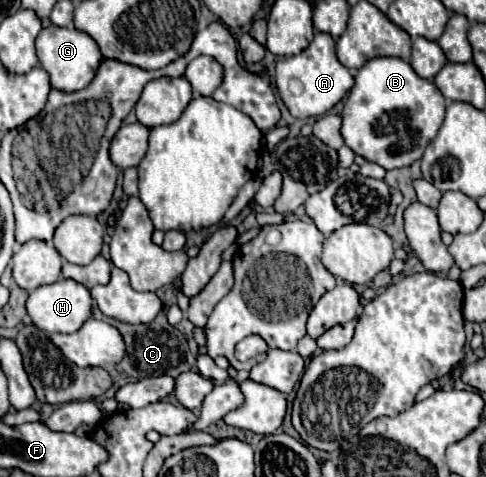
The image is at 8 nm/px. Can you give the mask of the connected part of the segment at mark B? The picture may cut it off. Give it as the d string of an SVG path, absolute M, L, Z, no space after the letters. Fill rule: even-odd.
M376 57L358 71L356 83L348 93L342 111L342 137L356 155L384 169L406 167L418 161L426 145L436 137L444 109L444 95L432 81L422 79L410 63L398 57ZM402 151L416 151L416 155L400 155Z

